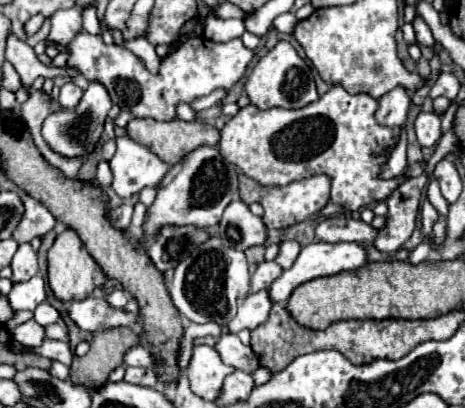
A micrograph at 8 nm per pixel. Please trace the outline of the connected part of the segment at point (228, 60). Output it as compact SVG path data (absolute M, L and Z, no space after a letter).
M84 30L70 44L60 46L60 50L64 48L70 50L68 64L76 66L90 82L100 82L120 110L130 112L136 118L154 120L172 120L178 102L190 104L196 98L212 94L216 88L232 88L244 76L250 60L254 58L254 52L246 48L240 38L218 44L202 36L192 36L162 60L160 70L154 76L130 50L106 46L102 36L92 36Z

